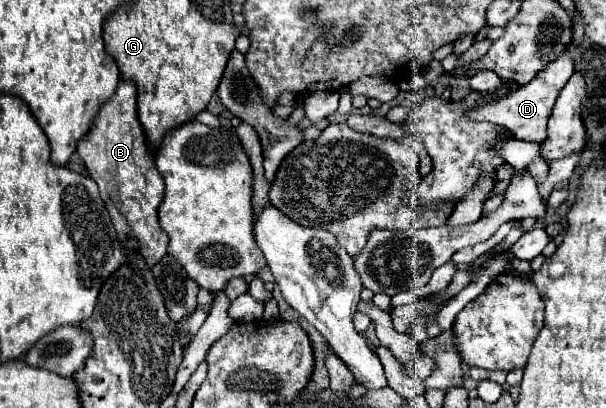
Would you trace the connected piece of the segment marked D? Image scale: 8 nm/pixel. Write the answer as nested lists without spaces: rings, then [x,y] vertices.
[[[574,19],[574,43],[566,49],[566,55],[560,55],[554,63],[550,63],[550,67],[546,67],[546,71],[542,71],[542,75],[534,77],[526,87],[518,87],[514,93],[510,93],[508,97],[500,99],[494,105],[482,105],[482,107],[474,107],[470,111],[470,121],[490,121],[496,125],[504,125],[512,131],[512,135],[516,139],[522,141],[534,141],[534,143],[542,143],[542,139],[546,139],[546,123],[550,119],[550,111],[562,91],[562,87],[568,83],[568,79],[574,73],[574,65],[572,65],[572,53],[576,49],[578,39],[584,35],[584,27],[582,21]]]

